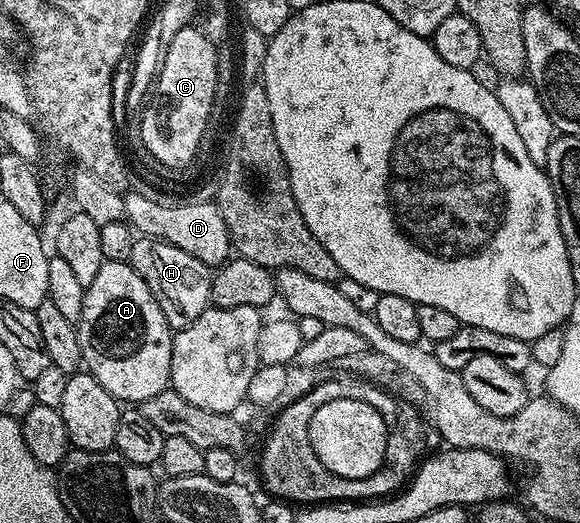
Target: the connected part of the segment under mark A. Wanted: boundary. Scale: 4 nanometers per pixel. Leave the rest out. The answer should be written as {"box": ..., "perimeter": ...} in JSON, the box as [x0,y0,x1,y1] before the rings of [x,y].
{"box":[77,261,173,403],"perimeter":[[[104,261],[97,279],[83,290],[83,306],[77,322],[79,342],[86,372],[109,391],[120,403],[138,403],[153,399],[162,389],[168,388],[171,379],[171,339],[173,325],[162,305],[149,291],[145,279],[126,261]]]}

